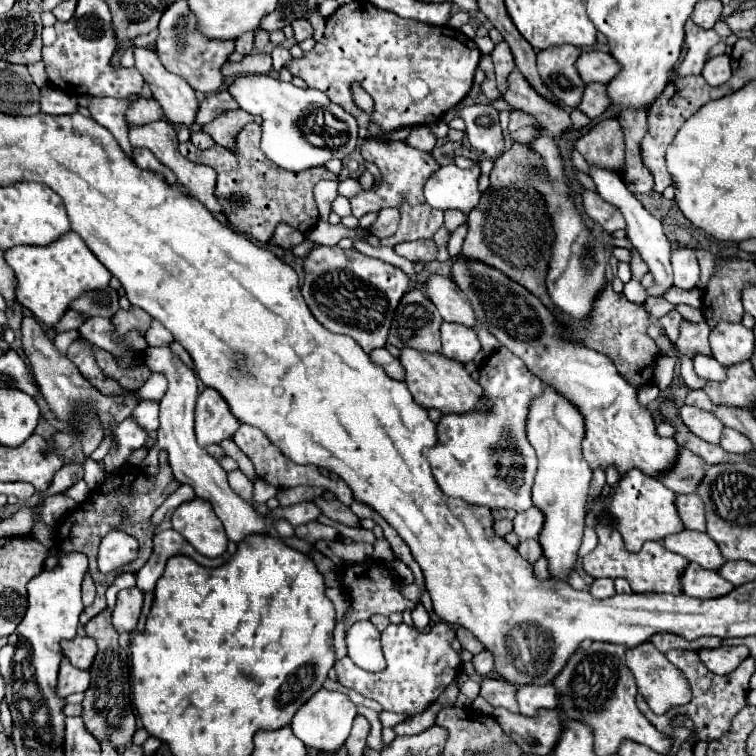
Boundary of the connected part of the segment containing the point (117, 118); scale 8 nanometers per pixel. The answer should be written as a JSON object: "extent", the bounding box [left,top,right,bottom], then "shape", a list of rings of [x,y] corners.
{"extent":[88,98,134,158],"shape":[[[92,98],[88,104],[88,110],[98,124],[102,124],[114,134],[118,144],[124,148],[126,156],[132,158],[134,146],[128,142],[126,120],[124,120],[124,112],[128,104],[130,104],[128,100],[118,100],[118,98]]]}

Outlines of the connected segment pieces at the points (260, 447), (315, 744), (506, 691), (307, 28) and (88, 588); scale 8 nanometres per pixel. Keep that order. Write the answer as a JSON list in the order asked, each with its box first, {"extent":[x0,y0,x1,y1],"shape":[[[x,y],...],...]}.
[{"extent":[234,424,352,506],"shape":[[[242,424],[242,426],[238,428],[238,432],[234,434],[234,442],[236,442],[236,446],[252,460],[258,478],[266,480],[268,484],[272,484],[272,486],[276,486],[276,488],[294,488],[294,486],[300,486],[300,484],[322,486],[322,488],[330,490],[342,504],[346,504],[346,506],[352,504],[352,492],[350,492],[350,488],[348,488],[346,484],[342,484],[342,480],[330,480],[328,476],[322,476],[316,466],[300,466],[300,464],[294,464],[294,462],[288,460],[288,458],[280,452],[280,448],[274,446],[258,428]]]},{"extent":[290,688,356,752],"shape":[[[320,688],[310,700],[306,700],[306,704],[300,706],[300,710],[294,714],[294,718],[290,722],[290,728],[292,728],[294,736],[306,744],[306,748],[334,752],[336,748],[344,746],[344,742],[350,734],[354,716],[356,716],[356,706],[350,702],[350,698],[346,694]]]},{"extent":[480,676,518,712],"shape":[[[486,676],[480,684],[480,696],[492,704],[494,708],[508,708],[510,712],[518,712],[518,702],[516,702],[516,686],[504,682],[502,678],[492,678]]]},{"extent":[292,20,312,42],"shape":[[[294,20],[294,22],[292,22],[292,28],[294,28],[294,38],[296,38],[296,42],[302,42],[302,40],[306,40],[306,38],[312,36],[312,26],[310,26],[310,22],[306,22],[306,20]]]},{"extent":[82,572,96,606],"shape":[[[86,572],[84,574],[84,582],[82,582],[82,602],[84,602],[84,606],[90,606],[94,602],[94,594],[96,594],[94,582],[92,582],[90,574]]]}]

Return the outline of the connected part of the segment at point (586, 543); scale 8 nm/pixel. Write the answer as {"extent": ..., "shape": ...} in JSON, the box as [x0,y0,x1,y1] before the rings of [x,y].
{"extent":[578,470,684,558],"shape":[[[630,470],[630,472],[626,472],[626,476],[622,476],[622,478],[618,480],[618,484],[612,488],[612,492],[610,492],[610,496],[608,496],[606,500],[596,500],[596,502],[592,504],[590,514],[588,514],[588,518],[586,518],[586,530],[584,530],[584,538],[582,538],[582,546],[580,546],[580,550],[578,550],[578,556],[582,558],[582,556],[586,556],[586,554],[590,554],[590,552],[594,550],[594,524],[604,524],[604,526],[616,528],[616,530],[620,532],[622,540],[624,540],[626,550],[630,550],[630,552],[638,552],[646,540],[662,542],[668,534],[678,534],[678,532],[682,532],[682,530],[684,530],[684,524],[682,524],[682,520],[680,520],[680,516],[678,516],[674,498],[676,498],[676,494],[670,492],[660,480],[650,478],[650,476],[642,474],[640,470]]]}

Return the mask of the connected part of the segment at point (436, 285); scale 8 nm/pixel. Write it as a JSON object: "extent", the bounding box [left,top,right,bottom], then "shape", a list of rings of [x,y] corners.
{"extent":[426,274,476,328],"shape":[[[432,274],[430,280],[426,282],[426,290],[428,290],[434,306],[438,308],[440,316],[446,322],[456,322],[456,324],[476,328],[474,308],[470,308],[466,294],[460,292],[460,288],[454,284],[454,280],[440,276],[440,274]]]}

